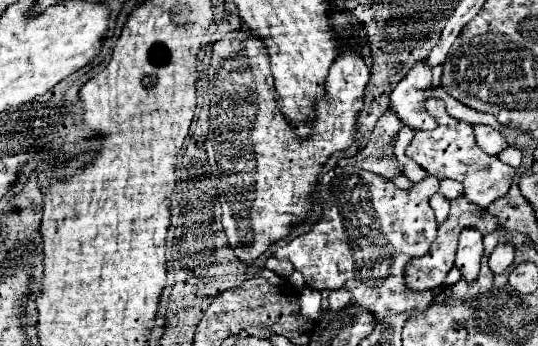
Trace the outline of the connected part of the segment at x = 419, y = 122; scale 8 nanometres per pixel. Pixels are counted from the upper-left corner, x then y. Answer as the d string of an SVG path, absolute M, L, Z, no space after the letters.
M415 62L391 92L391 106L403 124L413 130L433 130L437 122L425 112L423 90L431 86L431 68L427 62Z

